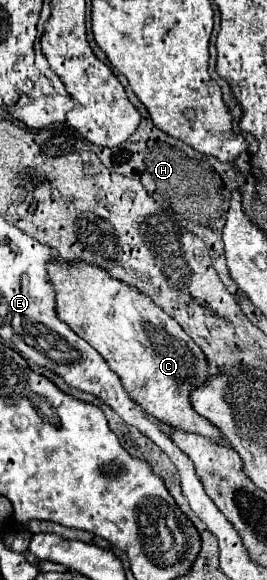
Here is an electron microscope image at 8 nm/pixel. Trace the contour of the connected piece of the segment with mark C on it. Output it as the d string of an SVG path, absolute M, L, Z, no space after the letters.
M51 262L49 268L49 280L55 288L55 300L57 300L57 316L71 326L71 330L81 336L85 342L89 342L109 364L109 368L121 376L123 388L127 394L153 418L159 422L189 432L199 434L209 440L215 440L219 444L223 440L223 434L219 428L215 428L209 420L199 416L191 404L191 394L209 380L209 362L203 354L203 350L185 334L185 330L167 314L161 312L159 306L155 306L145 294L141 294L137 288L121 284L119 280L107 276L107 272L101 272L97 266L89 264L61 264Z

